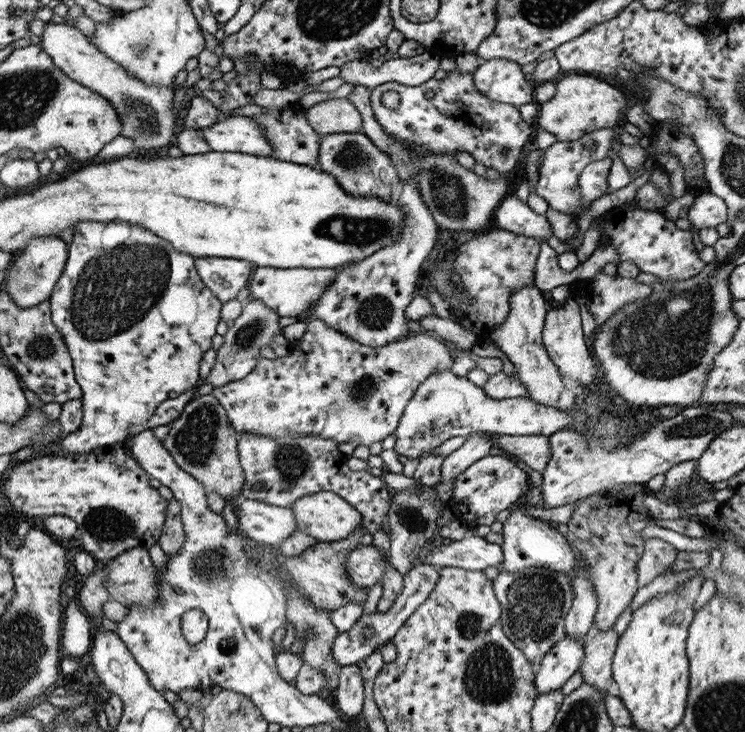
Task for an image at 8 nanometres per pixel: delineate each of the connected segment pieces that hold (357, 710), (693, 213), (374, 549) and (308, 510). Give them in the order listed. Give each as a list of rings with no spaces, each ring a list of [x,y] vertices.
[[[357,664],[343,666],[339,670],[339,683],[334,690],[332,701],[346,716],[361,714],[364,700],[361,670]]]
[[[711,192],[697,195],[687,213],[694,230],[714,228],[727,219],[727,204]]]
[[[371,539],[366,545],[360,545],[351,551],[345,562],[352,586],[368,590],[380,582],[385,568],[385,556]]]
[[[322,491],[298,498],[291,504],[297,530],[314,537],[318,541],[334,542],[349,537],[353,530],[362,525],[360,512],[348,504],[341,496],[330,491]]]

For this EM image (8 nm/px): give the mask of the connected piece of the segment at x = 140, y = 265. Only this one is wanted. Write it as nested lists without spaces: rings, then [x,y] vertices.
[[[80,222],[75,226],[74,239],[70,243],[68,258],[64,265],[61,277],[58,279],[52,291],[50,302],[50,314],[52,322],[56,325],[56,330],[64,338],[64,344],[68,346],[69,357],[72,357],[72,366],[76,383],[81,387],[83,395],[83,417],[77,431],[71,432],[70,436],[63,438],[61,442],[62,454],[64,456],[84,456],[93,453],[101,447],[115,444],[123,444],[128,439],[127,430],[132,427],[143,429],[147,427],[147,422],[152,418],[157,406],[169,398],[171,393],[182,394],[193,387],[197,388],[200,382],[199,367],[204,355],[211,350],[212,339],[216,335],[216,327],[221,321],[222,302],[216,295],[202,282],[195,267],[195,258],[183,254],[162,237],[157,237],[145,228],[140,226],[130,226],[128,222]]]

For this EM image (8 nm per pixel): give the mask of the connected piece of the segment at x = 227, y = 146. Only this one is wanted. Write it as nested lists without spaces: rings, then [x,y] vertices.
[[[237,115],[219,120],[206,128],[199,128],[212,151],[253,154],[270,157],[271,144],[263,136],[252,116]]]

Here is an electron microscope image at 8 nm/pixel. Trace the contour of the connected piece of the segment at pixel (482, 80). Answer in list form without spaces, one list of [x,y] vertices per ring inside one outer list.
[[[508,59],[486,60],[474,71],[474,84],[482,95],[493,103],[504,103],[521,107],[534,102],[535,90],[530,85],[529,77],[522,71],[522,65]]]

